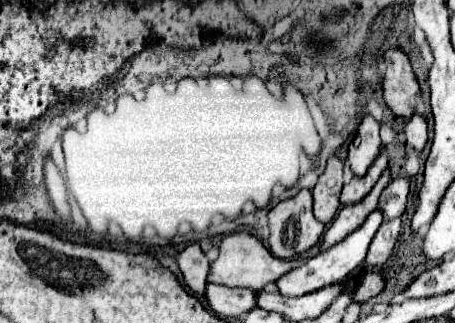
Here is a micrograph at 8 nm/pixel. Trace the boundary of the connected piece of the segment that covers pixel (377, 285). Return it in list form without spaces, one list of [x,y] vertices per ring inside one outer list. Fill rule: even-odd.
[[[368,272],[368,274],[362,276],[362,280],[360,280],[358,288],[356,288],[354,302],[364,302],[364,300],[372,298],[374,294],[378,294],[382,288],[384,288],[384,278],[382,278],[382,274]]]

